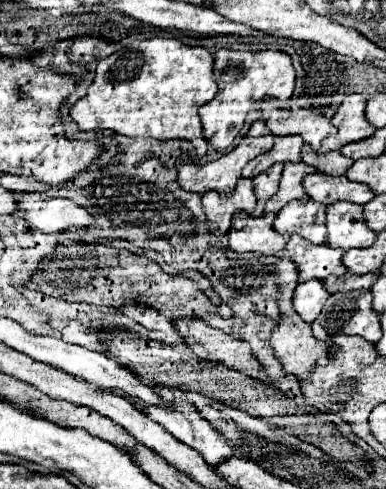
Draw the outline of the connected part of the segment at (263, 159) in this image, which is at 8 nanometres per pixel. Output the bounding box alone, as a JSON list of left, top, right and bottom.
[242,134,304,178]

